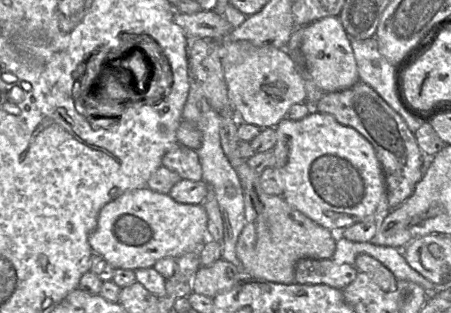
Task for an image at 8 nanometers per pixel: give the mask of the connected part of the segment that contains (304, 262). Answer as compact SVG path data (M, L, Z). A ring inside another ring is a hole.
M301 259L295 267L295 283L324 284L343 290L351 284L358 271L349 264L336 264L332 259Z

